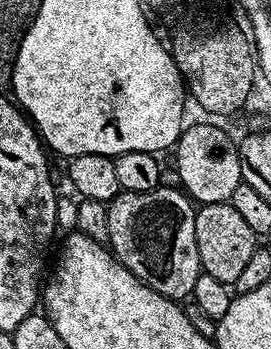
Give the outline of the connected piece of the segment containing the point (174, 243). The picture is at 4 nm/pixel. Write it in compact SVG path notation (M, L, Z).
M158 187L151 191L117 194L108 202L108 248L114 257L147 287L172 301L184 302L201 274L199 247L195 243L194 202L180 188Z

